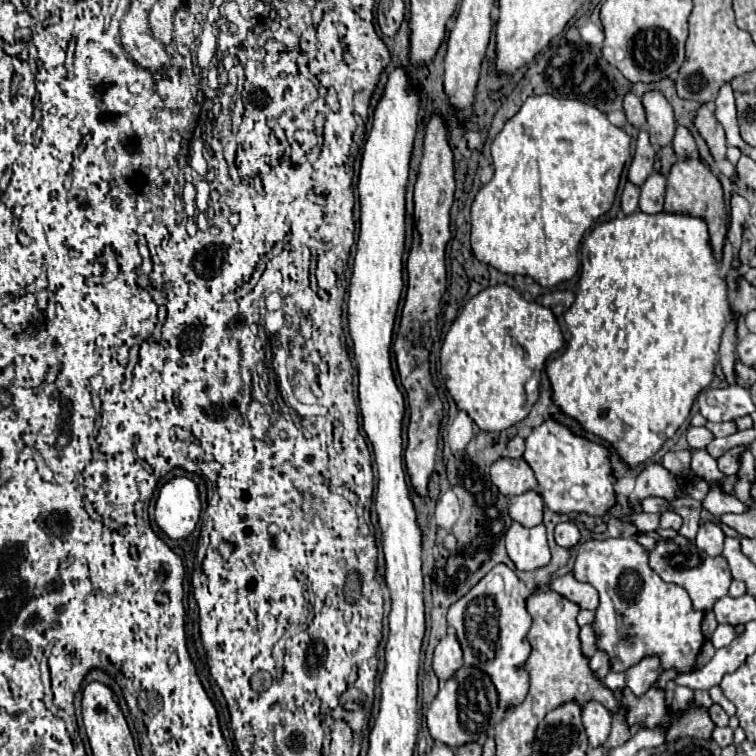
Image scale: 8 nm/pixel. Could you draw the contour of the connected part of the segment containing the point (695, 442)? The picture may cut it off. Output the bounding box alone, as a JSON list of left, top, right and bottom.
[688,428,712,450]

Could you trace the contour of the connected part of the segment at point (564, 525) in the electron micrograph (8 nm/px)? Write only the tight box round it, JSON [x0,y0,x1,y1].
[554,522,581,548]

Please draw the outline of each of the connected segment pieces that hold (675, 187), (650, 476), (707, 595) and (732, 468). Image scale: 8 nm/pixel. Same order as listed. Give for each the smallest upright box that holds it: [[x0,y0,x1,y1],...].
[[666,160,728,258],[628,464,678,514],[648,540,732,610],[718,446,744,476]]

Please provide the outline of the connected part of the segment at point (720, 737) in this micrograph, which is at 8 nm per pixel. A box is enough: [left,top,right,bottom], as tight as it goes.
[712,726,734,746]

